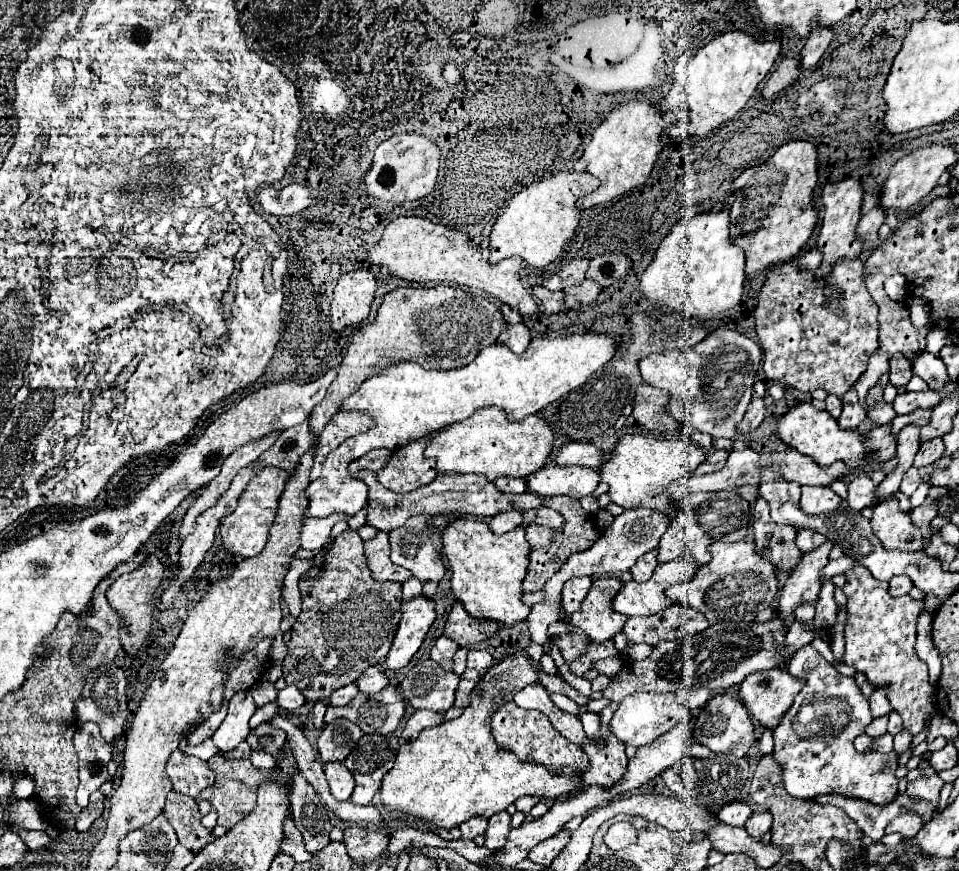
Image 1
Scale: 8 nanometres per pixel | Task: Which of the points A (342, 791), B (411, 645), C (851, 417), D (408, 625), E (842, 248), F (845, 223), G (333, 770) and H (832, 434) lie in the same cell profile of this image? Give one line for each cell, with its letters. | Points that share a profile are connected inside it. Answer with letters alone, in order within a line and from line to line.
A G
B D
C
E F
H

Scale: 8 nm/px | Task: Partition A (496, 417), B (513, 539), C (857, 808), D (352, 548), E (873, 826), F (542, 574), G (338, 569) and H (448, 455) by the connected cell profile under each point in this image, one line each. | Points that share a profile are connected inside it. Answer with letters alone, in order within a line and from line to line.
A H
B
C E
D G
F

